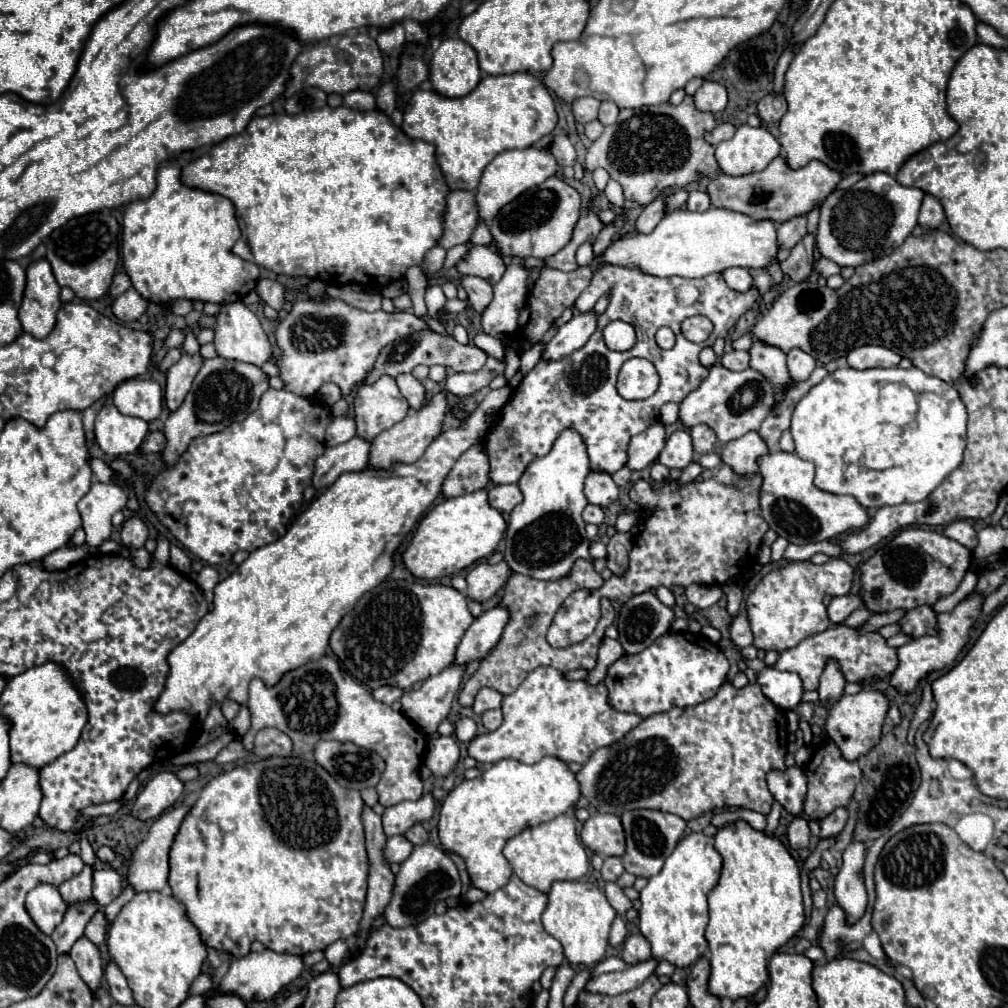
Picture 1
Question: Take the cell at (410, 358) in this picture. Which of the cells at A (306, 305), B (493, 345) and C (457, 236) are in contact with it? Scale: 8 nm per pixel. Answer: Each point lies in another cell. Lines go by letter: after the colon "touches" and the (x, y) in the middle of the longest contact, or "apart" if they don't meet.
A: touches (390, 343)
B: touches (479, 348)
C: apart

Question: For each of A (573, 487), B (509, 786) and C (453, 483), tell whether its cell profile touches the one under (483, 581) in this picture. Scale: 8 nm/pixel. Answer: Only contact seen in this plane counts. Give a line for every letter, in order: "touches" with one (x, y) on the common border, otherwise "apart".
A: touches (508, 565)
B: apart
C: apart

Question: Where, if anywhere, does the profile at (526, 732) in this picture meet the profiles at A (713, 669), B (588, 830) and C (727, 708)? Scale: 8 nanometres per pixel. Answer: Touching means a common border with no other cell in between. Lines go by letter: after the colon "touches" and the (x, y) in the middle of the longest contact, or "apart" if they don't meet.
A: touches (618, 709)
B: apart
C: touches (615, 742)

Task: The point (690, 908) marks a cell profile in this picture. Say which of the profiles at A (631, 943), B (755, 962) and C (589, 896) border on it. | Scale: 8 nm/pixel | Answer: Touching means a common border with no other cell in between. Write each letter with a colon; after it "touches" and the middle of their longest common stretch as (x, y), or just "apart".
A: touches (647, 941)
B: touches (711, 889)
C: apart

